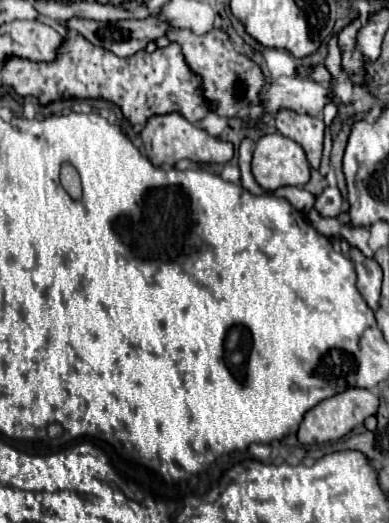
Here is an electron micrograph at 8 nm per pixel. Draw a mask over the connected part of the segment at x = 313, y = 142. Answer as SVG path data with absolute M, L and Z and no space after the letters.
M287 108L275 114L275 128L283 136L295 140L307 154L307 160L313 168L319 168L323 152L323 118L313 118L309 114L297 114Z

